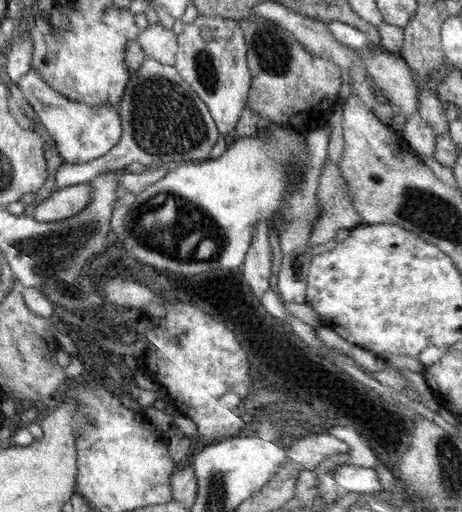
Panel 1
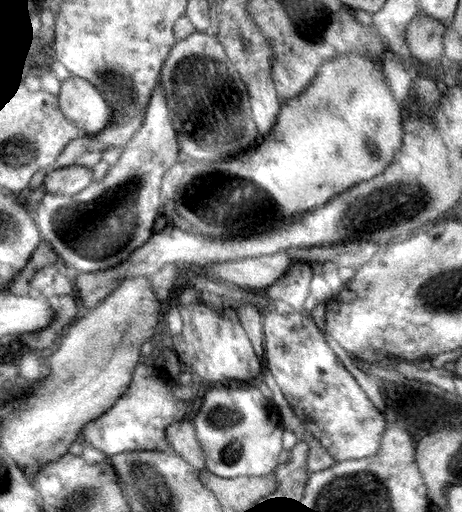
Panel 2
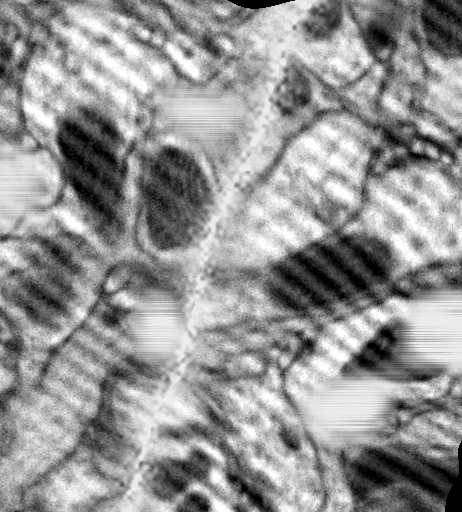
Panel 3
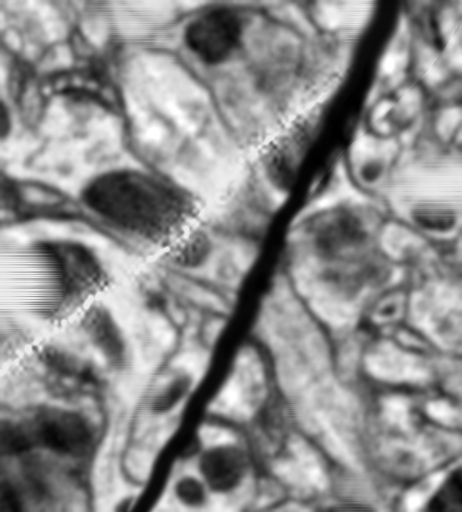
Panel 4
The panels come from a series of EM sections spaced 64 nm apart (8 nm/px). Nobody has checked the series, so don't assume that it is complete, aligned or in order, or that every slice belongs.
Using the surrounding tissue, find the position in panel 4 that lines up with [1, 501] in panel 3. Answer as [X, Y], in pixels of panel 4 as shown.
[376, 496]

